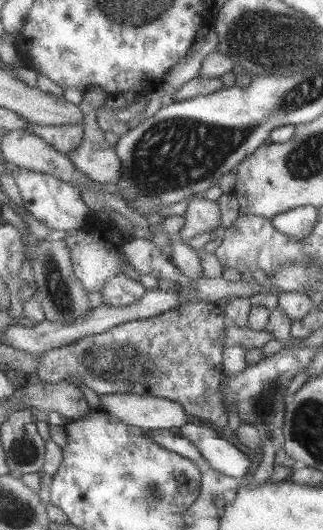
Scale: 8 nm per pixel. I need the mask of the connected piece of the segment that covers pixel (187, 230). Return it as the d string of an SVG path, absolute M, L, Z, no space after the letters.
M196 197L190 202L186 212L186 224L180 229L178 239L187 241L195 235L211 232L222 232L221 209L217 201Z

